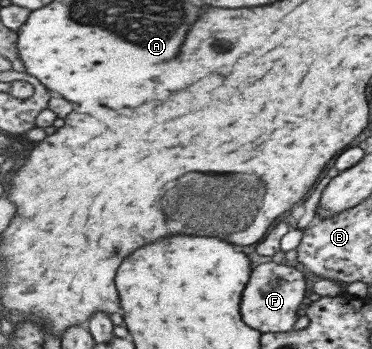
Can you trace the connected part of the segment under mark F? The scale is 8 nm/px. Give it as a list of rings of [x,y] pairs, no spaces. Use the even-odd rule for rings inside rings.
[[[280,257],[257,265],[243,293],[244,321],[262,333],[291,332],[300,319],[300,305],[306,291],[306,279],[296,267],[288,267]]]

